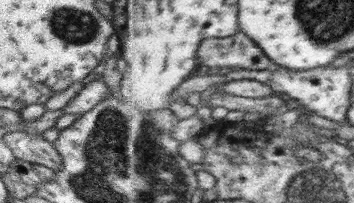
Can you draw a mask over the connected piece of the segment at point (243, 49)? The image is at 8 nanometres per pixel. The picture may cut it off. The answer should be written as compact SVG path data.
M246 33L229 38L214 38L203 43L199 50L201 69L239 68L249 70L276 70L274 62Z

